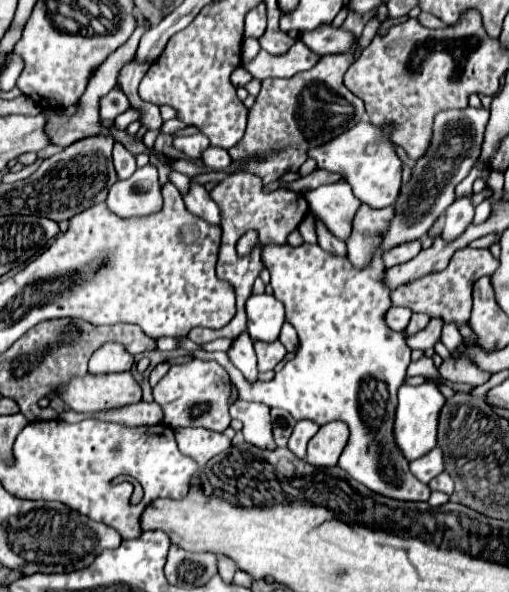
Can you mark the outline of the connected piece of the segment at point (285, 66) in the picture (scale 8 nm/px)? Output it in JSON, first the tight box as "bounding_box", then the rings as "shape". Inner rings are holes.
{"bounding_box":[243,40,321,80],"shape":[[[297,40],[289,52],[273,56],[265,50],[261,50],[255,60],[251,60],[249,64],[243,64],[245,70],[249,70],[253,74],[253,78],[265,80],[265,78],[291,78],[299,72],[305,72],[309,68],[313,68],[317,64],[321,56],[311,52],[301,40]]]}

